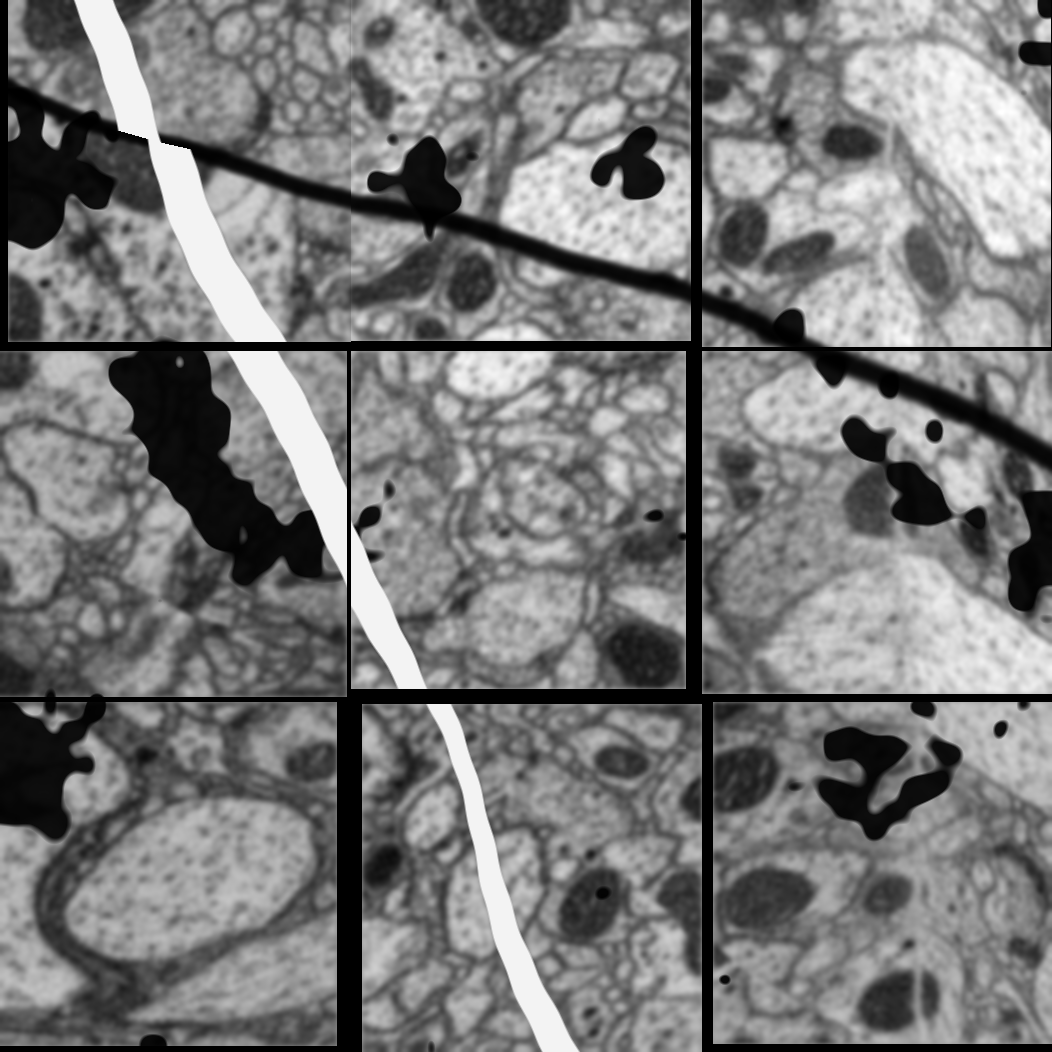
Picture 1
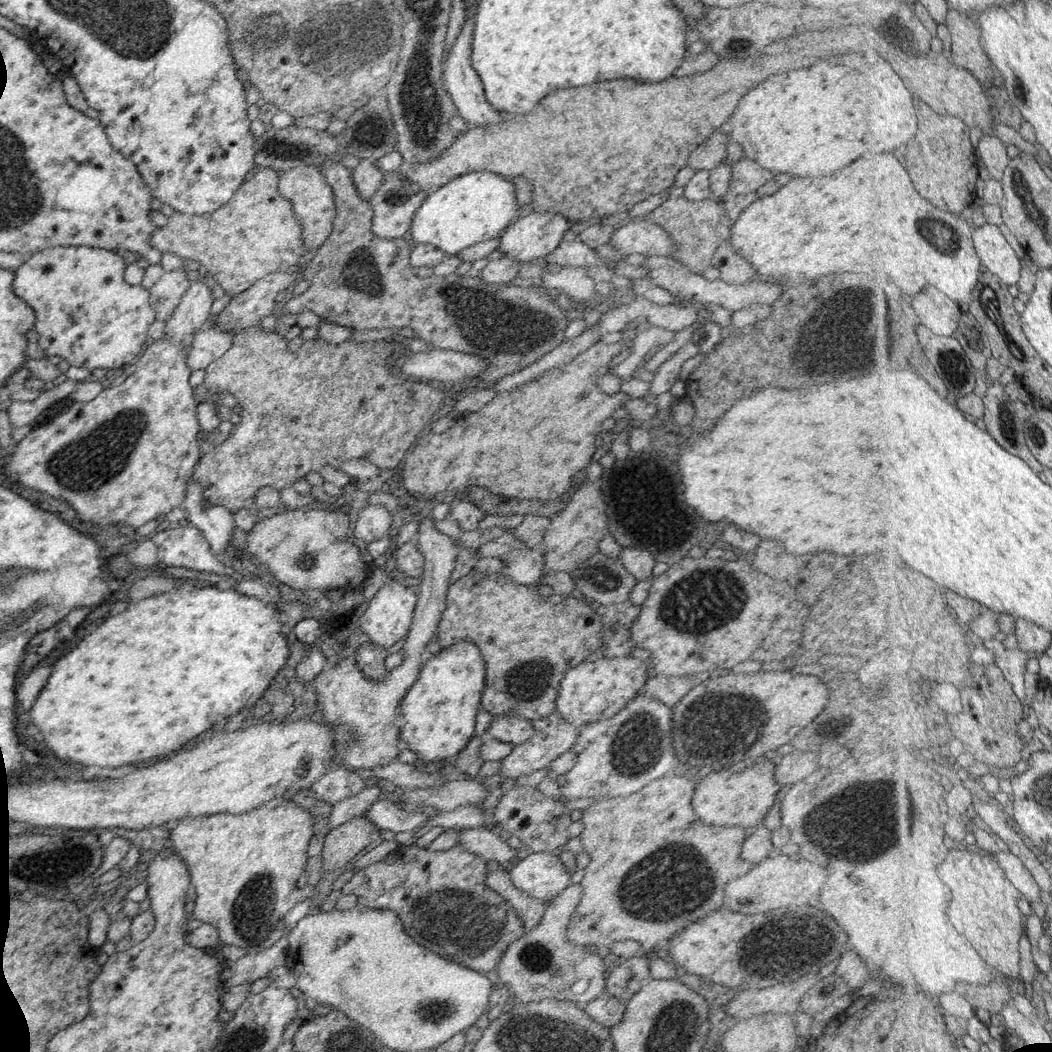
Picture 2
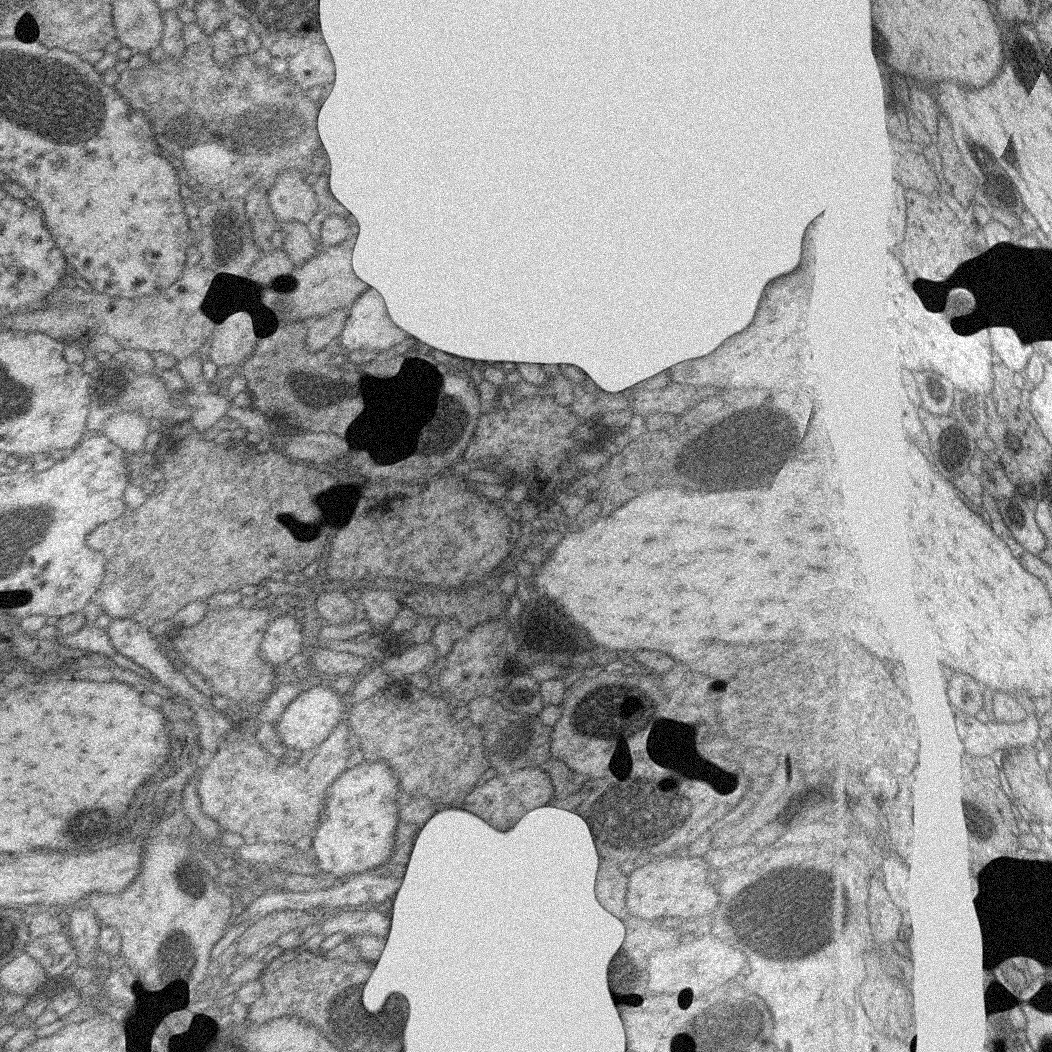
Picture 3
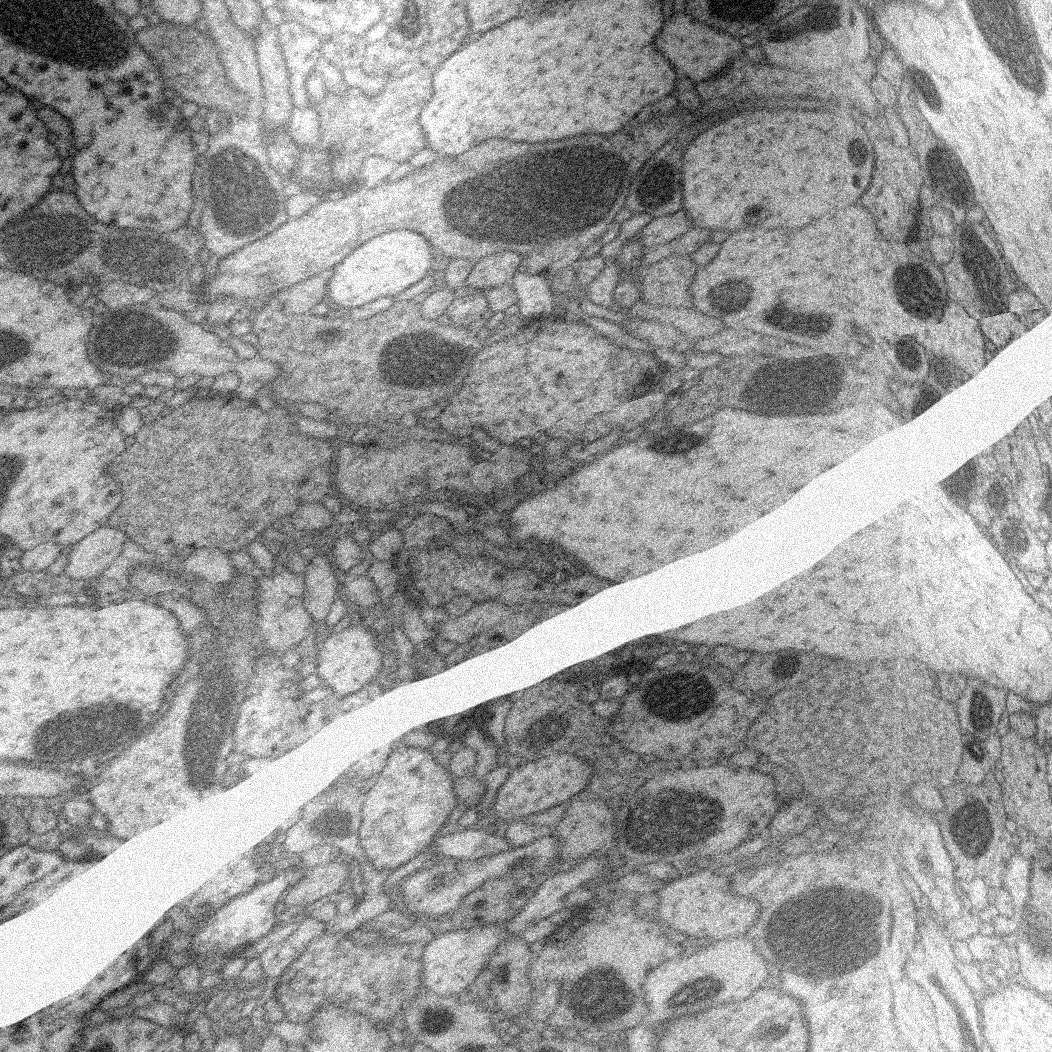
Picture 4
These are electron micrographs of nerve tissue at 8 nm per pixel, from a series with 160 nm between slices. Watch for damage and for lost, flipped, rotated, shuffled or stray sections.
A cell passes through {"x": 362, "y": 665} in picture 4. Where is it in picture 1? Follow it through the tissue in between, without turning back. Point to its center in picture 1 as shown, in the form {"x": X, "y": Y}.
{"x": 434, "y": 815}

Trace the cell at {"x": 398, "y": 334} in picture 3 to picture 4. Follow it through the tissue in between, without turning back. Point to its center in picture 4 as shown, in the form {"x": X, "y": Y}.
{"x": 386, "y": 265}

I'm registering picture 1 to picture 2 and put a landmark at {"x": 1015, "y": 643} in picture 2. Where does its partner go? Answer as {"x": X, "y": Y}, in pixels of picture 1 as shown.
{"x": 1039, "y": 829}

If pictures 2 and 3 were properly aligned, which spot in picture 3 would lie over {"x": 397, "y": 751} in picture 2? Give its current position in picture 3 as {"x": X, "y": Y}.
{"x": 325, "y": 841}

